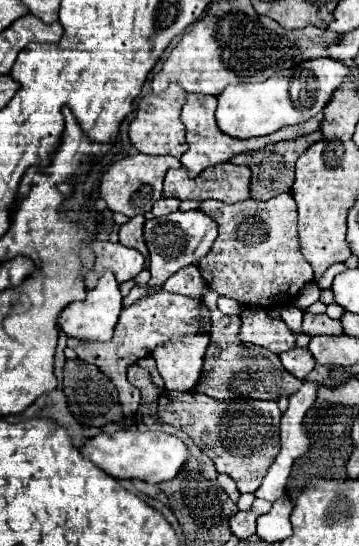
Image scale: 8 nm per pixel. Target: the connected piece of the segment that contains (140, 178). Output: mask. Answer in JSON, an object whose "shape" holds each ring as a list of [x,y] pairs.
{"shape":[[[128,154],[116,160],[102,176],[100,198],[112,212],[122,212],[128,218],[146,214],[152,210],[152,204],[162,198],[162,180],[168,168],[180,168],[180,160],[174,156],[148,156],[148,154]]]}

